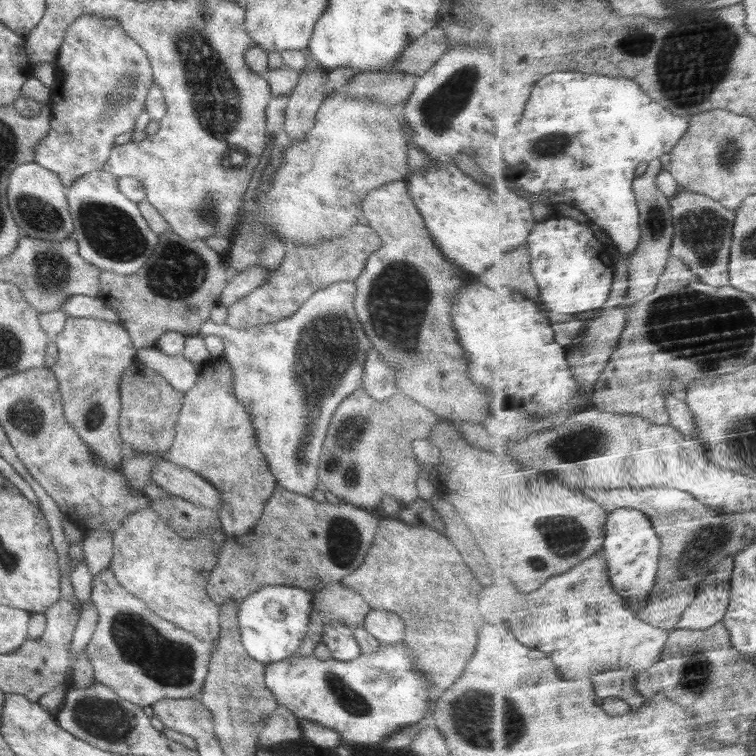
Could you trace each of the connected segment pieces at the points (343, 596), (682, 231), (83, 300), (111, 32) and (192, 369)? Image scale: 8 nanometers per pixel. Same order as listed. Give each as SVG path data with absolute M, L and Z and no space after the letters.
M340 581L321 587L313 596L308 632L294 655L312 655L316 646L322 643L323 626L327 622L342 622L353 631L363 624L370 609L360 594Z
M682 190L670 199L676 225L671 256L684 260L706 284L715 287L730 285L737 211L711 196L688 190Z
M74 295L63 302L63 310L67 315L76 318L97 318L100 320L114 321L124 327L124 319L118 316L118 311L105 304L101 295L89 297Z
M82 15L76 22L72 22L60 45L57 57L54 60L57 80L55 84L51 86L50 99L47 103L51 112L51 130L47 132L43 141L37 144L33 161L47 168L49 171L55 172L65 188L72 186L72 183L77 178L80 178L80 176L103 168L107 163L110 151L115 147L116 137L134 130L139 114L145 110L146 96L150 94L150 87L154 82L153 68L144 49L132 37L128 36L123 28L108 28L108 26L104 26L102 22L100 22L101 18L102 17L98 15Z
M150 347L137 349L137 358L162 375L178 392L188 392L196 382L199 369L182 354L168 356L161 350Z

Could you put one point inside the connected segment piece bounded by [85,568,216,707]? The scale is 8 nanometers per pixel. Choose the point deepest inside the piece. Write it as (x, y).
(143, 658)

